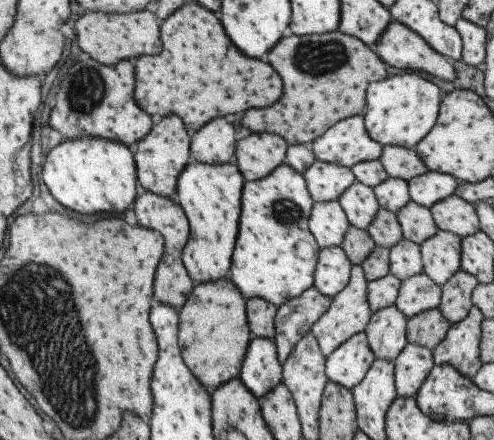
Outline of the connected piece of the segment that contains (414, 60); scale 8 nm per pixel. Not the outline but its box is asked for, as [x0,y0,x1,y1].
[374,20,456,81]

